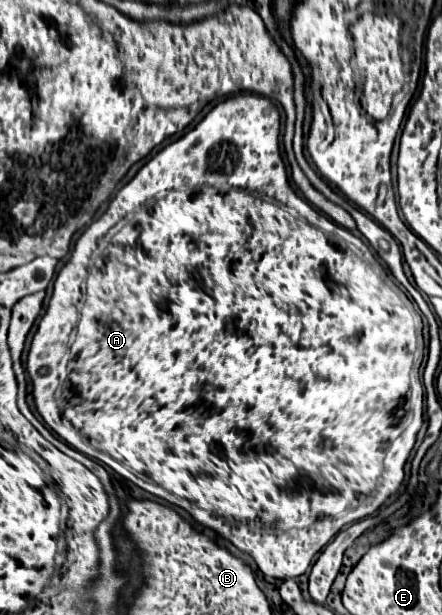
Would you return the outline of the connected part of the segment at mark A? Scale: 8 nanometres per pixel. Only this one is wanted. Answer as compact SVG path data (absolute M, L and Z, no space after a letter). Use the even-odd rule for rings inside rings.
M236 94L236 96L230 96L224 102L216 104L190 132L186 132L182 138L178 138L176 142L172 142L166 148L162 148L152 160L148 160L136 172L136 176L130 182L124 184L118 190L116 190L116 185L109 200L106 200L109 201L107 210L99 218L95 219L86 228L86 232L78 238L70 260L58 272L48 310L46 310L46 314L42 316L42 320L38 324L38 332L34 334L34 340L32 340L25 365L27 375L30 376L30 380L34 384L34 392L32 394L34 394L34 402L36 402L38 414L44 418L48 428L54 430L66 444L70 444L72 448L80 450L82 454L86 454L86 456L90 456L94 460L104 462L106 466L116 470L122 478L134 482L142 490L150 492L150 494L154 494L154 496L158 496L158 498L162 498L162 500L166 500L166 502L170 502L174 506L182 506L186 512L192 514L192 518L196 522L200 522L206 528L212 528L222 538L230 540L238 550L250 554L254 558L258 570L264 576L276 578L276 580L286 580L286 578L296 578L300 574L306 574L312 568L316 554L346 524L352 524L352 522L356 522L360 518L372 516L398 490L400 482L404 480L404 464L406 464L406 460L408 460L408 456L410 456L410 452L414 448L416 434L418 434L418 430L422 426L424 387L419 375L419 368L423 360L425 345L422 335L422 318L415 302L402 292L394 280L391 280L386 268L376 259L376 255L370 247L359 237L350 234L346 228L336 226L331 219L313 208L305 199L300 198L292 190L292 186L288 184L286 166L284 166L282 156L280 156L278 136L280 136L280 114L278 114L278 108L272 104L272 100L266 98L266 96L260 96L260 94ZM68 380L72 382L72 396L67 399L66 395L70 391L71 385ZM76 430L80 430L80 434L84 434L88 440L82 438Z

